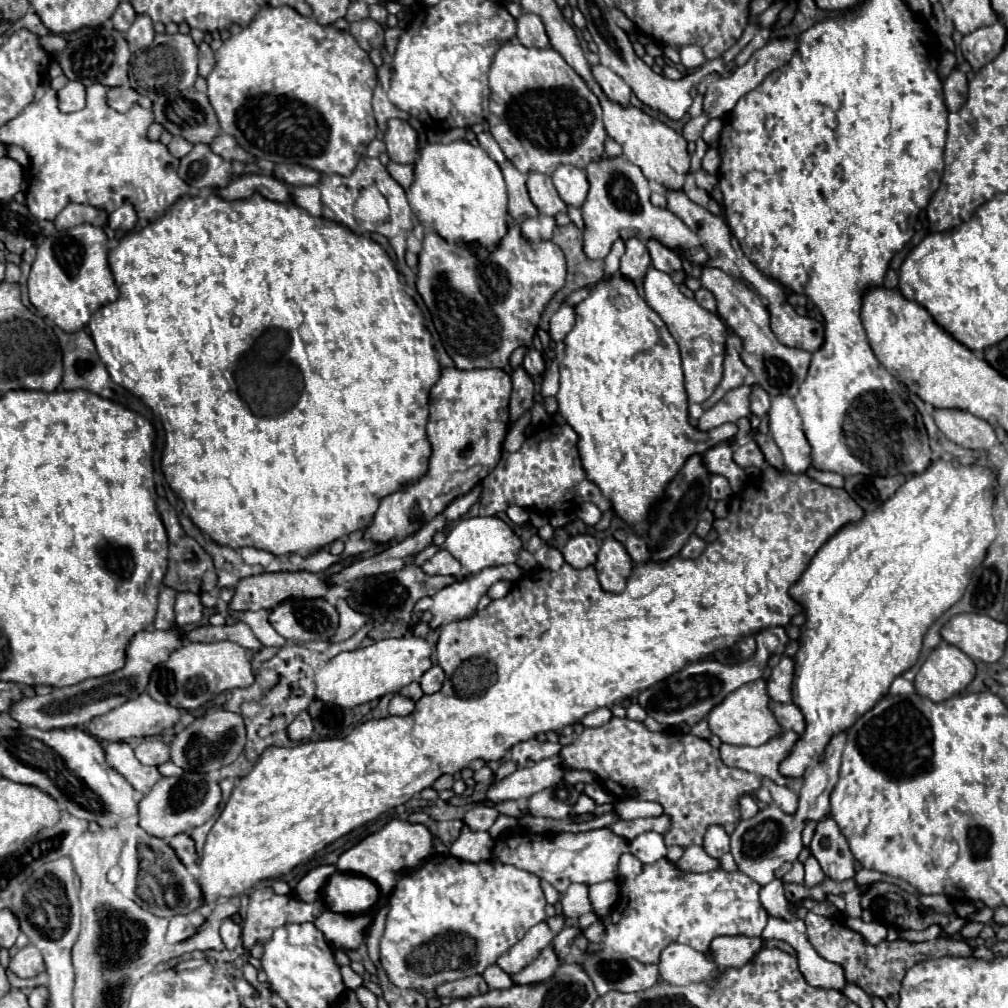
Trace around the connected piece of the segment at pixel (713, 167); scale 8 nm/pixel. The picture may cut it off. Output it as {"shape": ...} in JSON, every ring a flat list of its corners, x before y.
{"shape":[[708,149,708,151,706,151,706,155,704,155,704,159,702,159,702,167,704,167,708,173,712,173,712,175,718,173,720,155,718,155,716,149]]}

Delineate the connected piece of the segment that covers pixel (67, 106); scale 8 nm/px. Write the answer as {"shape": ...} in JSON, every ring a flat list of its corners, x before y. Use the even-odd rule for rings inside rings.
{"shape":[[68,81,60,91,58,91,58,107,64,113,70,111,80,111,86,105,86,91,84,85,78,81]]}

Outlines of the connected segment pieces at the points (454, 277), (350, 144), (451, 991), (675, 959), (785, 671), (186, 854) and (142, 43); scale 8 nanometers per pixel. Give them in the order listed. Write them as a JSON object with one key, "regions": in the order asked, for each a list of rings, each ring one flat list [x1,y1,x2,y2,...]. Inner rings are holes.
{"regions":[[[516,223,508,227,508,233,492,251,478,243,472,243,472,247,470,243,448,243,438,233,426,233,422,241,422,251,418,255,416,289,430,309,434,327,442,339,446,353,454,359,458,369,504,369,508,365,510,353,516,347,532,345,540,315,554,293,562,289,564,279,566,261,560,247,552,241,530,243,528,239,522,239,520,225]],[[262,7,254,15,254,19,248,23,248,27,244,27,236,35,230,35,222,43,222,47,216,51,216,67,206,77,206,81,208,81,208,97,218,115,222,131,232,135,240,143,240,147,244,151,252,153,254,157,262,157,262,159,268,159,274,163,298,163,298,165,310,167,318,173,352,175,358,159,366,153,368,143,376,137,376,119,372,115,372,105,370,105,372,91,376,87,376,67,372,65,368,53,364,49,360,49,360,45,348,31,340,31,330,25,322,27,314,17,304,17,304,15,296,13,292,7]],[[472,975,472,977,466,977,466,979,452,981,452,983,442,983,434,989,434,993,438,997,450,997,450,999,480,995,480,993,486,993,486,991,488,991,488,987,482,981,482,975]],[[670,943,658,961,658,975,672,985,688,985,714,979,718,965,706,959,704,953,694,951,682,943]],[[784,655,780,663,772,669,772,675,766,683,768,697,778,703,790,703,792,701,792,679,794,679,794,661]],[[182,833,182,835,174,835,170,839,166,839,166,843,174,849,174,853,178,855,178,859,182,859,184,865,196,861,196,851,194,851,194,841]],[[136,15,132,27,126,31,126,41,130,43,132,49,142,49,148,47,154,39,154,27,148,15]]]}

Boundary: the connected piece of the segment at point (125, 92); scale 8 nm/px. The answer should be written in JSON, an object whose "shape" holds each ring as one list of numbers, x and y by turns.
{"shape":[[128,85,110,87,108,93,106,93,108,107,112,107,118,113,126,113,136,103,136,99,138,99,138,93,132,87,128,87]]}

